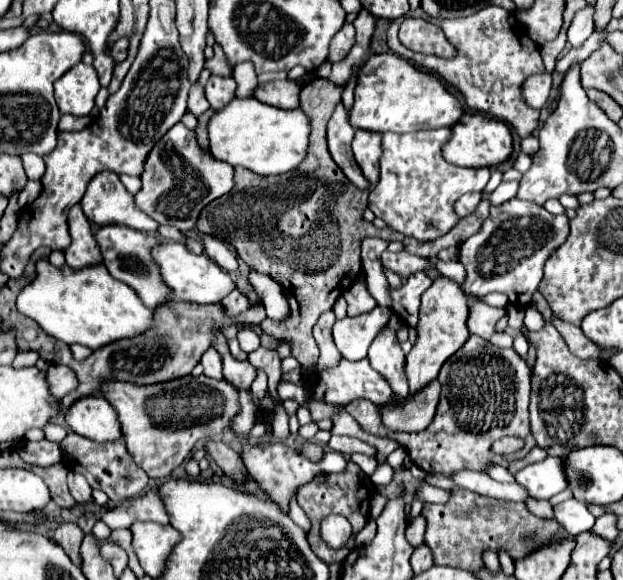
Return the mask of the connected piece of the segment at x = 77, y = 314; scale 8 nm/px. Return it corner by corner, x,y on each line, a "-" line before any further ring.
37,260
37,276
19,292
17,296
17,308
33,318
41,328
47,328
47,334
61,342
75,342
83,344
91,350
97,350
105,344
111,344
113,340
121,340
123,336
135,336
137,332
145,332
153,326
151,322
151,310
145,308
145,304
139,300
137,292
129,288
127,284
115,280
109,270
103,264
85,266
81,270
73,270
71,266
53,266
49,260

